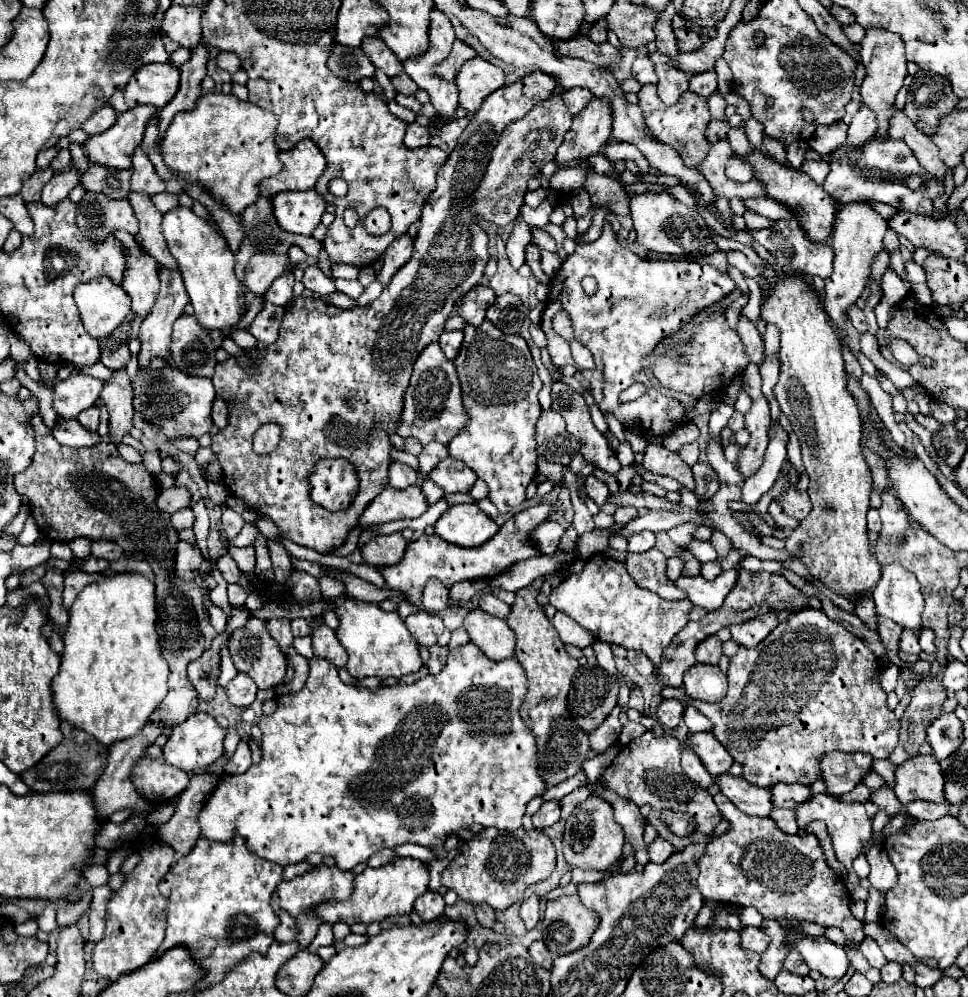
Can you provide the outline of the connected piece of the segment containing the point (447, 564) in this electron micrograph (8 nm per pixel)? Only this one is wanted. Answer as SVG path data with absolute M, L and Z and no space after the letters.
M536 505L536 507L528 507L522 513L510 517L500 531L496 533L496 537L492 537L490 541L486 541L484 545L476 547L476 549L460 549L458 545L452 545L448 541L442 541L442 537L436 535L422 535L416 541L410 541L402 561L398 561L396 565L388 565L388 567L378 567L378 571L382 573L382 577L386 579L388 587L392 589L400 589L406 599L414 605L420 605L422 601L422 591L424 585L430 577L440 579L448 589L458 583L458 581L474 581L474 579L492 579L498 573L506 571L510 565L522 561L522 559L530 559L538 555L538 549L528 541L528 533L544 523L548 519L548 515L554 511L554 507L550 505Z

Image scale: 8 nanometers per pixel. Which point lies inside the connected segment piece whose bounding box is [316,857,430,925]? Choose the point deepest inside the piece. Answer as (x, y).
(391, 889)

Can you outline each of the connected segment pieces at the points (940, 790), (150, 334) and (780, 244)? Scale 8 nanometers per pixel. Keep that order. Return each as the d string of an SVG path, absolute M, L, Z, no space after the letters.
M916 755L896 769L896 797L908 805L916 799L948 803L944 797L944 777L934 755Z
M160 267L160 293L156 297L156 303L152 307L152 311L146 315L146 319L140 325L138 337L142 341L142 349L138 355L138 363L142 369L146 369L150 365L152 357L166 357L170 359L170 333L172 333L172 325L174 321L184 313L184 307L188 303L188 293L184 289L184 281L180 277L180 269L168 269L168 267Z
M778 219L772 221L772 225L768 229L760 229L760 231L752 231L752 237L766 249L770 251L770 255L774 255L776 263L782 265L788 271L794 273L804 273L804 275L818 275L822 279L826 279L832 273L832 259L834 259L834 251L830 245L820 245L806 239L804 231L800 229L796 219Z

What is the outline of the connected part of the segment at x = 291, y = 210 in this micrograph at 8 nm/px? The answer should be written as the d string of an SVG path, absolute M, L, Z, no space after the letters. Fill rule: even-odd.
M314 189L278 193L272 197L272 205L278 225L296 235L312 235L326 211L324 197Z

